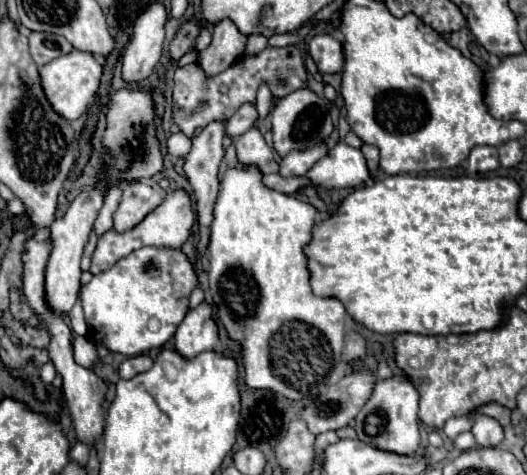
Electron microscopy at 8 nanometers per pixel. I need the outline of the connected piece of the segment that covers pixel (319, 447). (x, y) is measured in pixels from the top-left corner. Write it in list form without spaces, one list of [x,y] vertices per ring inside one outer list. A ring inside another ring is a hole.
[[[327,431],[327,433],[321,433],[321,435],[317,435],[317,443],[315,443],[315,451],[317,453],[321,453],[327,445],[331,445],[331,443],[337,443],[339,441],[339,437],[337,437],[337,433],[335,431]]]

